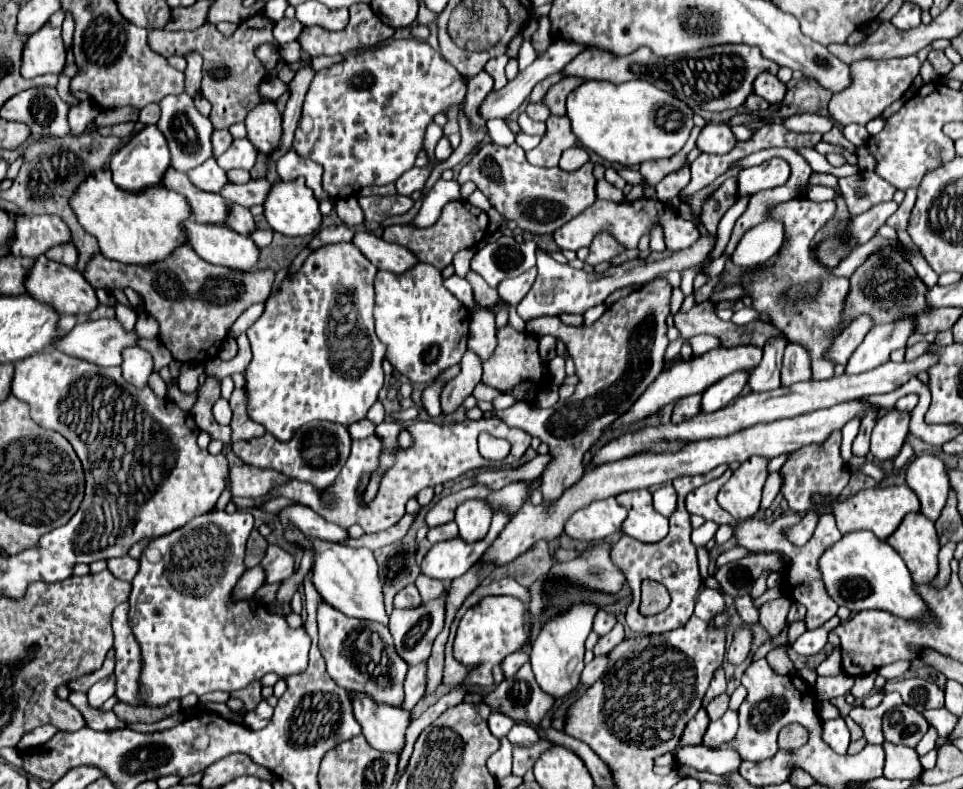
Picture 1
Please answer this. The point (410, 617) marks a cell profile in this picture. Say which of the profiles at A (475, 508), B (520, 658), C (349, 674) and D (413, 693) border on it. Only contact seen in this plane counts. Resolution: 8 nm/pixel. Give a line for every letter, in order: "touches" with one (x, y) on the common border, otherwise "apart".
A: apart
B: apart
C: touches (395, 647)
D: touches (418, 662)

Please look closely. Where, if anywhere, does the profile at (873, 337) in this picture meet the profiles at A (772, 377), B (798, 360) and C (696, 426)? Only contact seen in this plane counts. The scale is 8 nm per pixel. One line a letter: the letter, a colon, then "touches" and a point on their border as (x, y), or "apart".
A: apart
B: apart
C: touches (866, 370)

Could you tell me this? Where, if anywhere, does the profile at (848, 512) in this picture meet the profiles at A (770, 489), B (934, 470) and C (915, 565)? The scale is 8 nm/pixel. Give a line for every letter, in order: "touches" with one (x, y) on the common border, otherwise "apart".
A: apart
B: touches (916, 495)
C: touches (900, 522)

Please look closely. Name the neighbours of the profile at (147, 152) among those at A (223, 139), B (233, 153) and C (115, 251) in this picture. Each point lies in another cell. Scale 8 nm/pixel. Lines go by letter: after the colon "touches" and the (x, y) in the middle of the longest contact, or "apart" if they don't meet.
A: apart
B: apart
C: touches (127, 191)

